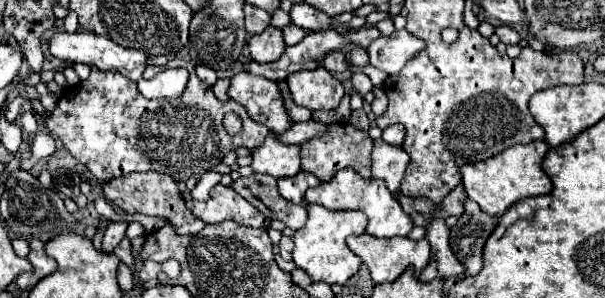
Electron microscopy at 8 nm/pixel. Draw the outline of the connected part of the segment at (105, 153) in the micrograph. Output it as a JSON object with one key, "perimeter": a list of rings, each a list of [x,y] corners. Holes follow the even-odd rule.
{"perimeter":[[[193,65],[193,79],[189,81],[185,93],[177,101],[145,99],[139,93],[135,81],[129,81],[121,73],[111,73],[111,71],[103,73],[93,67],[91,75],[85,81],[67,89],[61,95],[55,111],[45,119],[45,125],[51,131],[51,135],[61,139],[63,145],[71,151],[71,155],[99,183],[107,183],[109,179],[123,177],[133,171],[159,171],[159,173],[167,173],[171,177],[175,177],[175,181],[187,181],[193,173],[203,173],[203,171],[211,169],[213,165],[217,165],[229,149],[237,149],[241,145],[245,145],[247,149],[253,149],[253,147],[261,145],[269,133],[267,127],[253,121],[239,103],[235,103],[231,99],[227,103],[217,101],[211,87],[205,85],[197,77],[195,65]],[[229,111],[237,113],[243,121],[243,131],[237,137],[229,137],[223,129],[223,115]]]}

